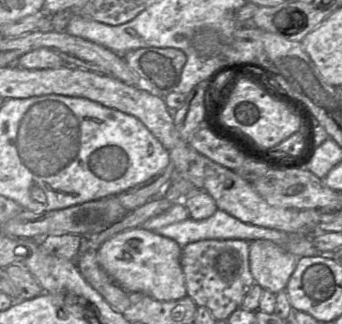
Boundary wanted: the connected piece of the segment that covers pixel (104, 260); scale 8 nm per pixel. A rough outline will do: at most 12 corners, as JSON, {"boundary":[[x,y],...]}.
{"boundary":[[136,227],[97,251],[124,290],[187,296],[182,247]]}

